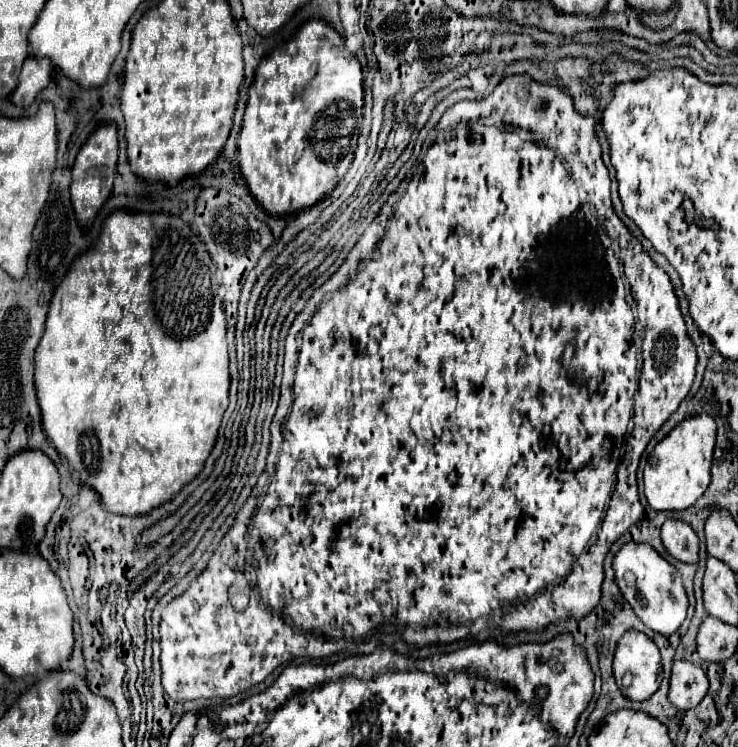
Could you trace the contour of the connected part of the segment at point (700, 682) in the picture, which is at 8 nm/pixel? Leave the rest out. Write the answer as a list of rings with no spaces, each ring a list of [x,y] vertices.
[[[675,661],[669,679],[667,699],[675,709],[693,709],[707,693],[709,681],[699,665],[689,661]]]

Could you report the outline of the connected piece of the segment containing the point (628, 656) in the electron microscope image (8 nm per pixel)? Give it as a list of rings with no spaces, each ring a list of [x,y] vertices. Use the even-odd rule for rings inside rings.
[[[627,631],[613,657],[613,677],[621,693],[633,701],[645,701],[661,683],[661,655],[657,645],[641,631]],[[625,675],[631,675],[631,683],[625,685]]]

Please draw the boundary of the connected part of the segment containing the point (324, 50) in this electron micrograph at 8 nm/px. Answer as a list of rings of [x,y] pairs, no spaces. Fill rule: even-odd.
[[[312,18],[305,22],[283,47],[265,56],[249,87],[249,101],[243,115],[237,163],[253,197],[269,215],[287,215],[307,209],[329,195],[343,179],[353,161],[357,145],[357,123],[363,109],[361,65],[345,47],[345,39],[327,21]],[[331,105],[341,105],[343,113],[325,113]]]

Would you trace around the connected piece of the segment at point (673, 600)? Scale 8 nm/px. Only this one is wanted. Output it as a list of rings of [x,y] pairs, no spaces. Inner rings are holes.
[[[635,543],[623,545],[613,559],[613,571],[615,571],[615,581],[617,581],[623,597],[633,607],[635,615],[649,629],[653,629],[661,635],[671,635],[681,627],[681,623],[687,615],[687,605],[689,605],[685,589],[681,585],[681,575],[655,549],[651,549],[651,545],[635,545]],[[627,573],[635,575],[635,587],[629,587],[625,583]]]

